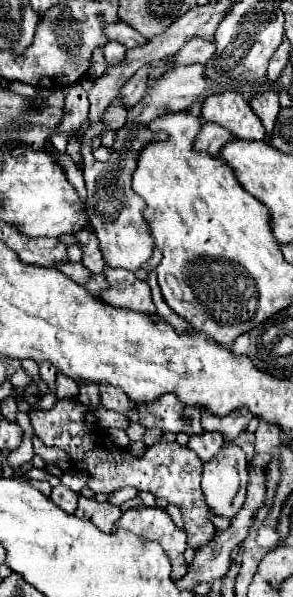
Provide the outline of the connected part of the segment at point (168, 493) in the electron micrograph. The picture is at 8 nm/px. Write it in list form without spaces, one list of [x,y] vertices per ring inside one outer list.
[[[57,400],[51,410],[41,410],[41,408],[29,410],[29,418],[35,428],[35,436],[43,444],[63,448],[71,456],[75,468],[91,476],[89,488],[93,492],[111,494],[123,486],[147,490],[155,498],[165,498],[169,504],[175,504],[181,508],[183,522],[185,522],[183,530],[187,534],[187,544],[193,550],[211,542],[215,534],[215,526],[209,520],[211,510],[203,502],[203,492],[199,486],[201,472],[203,472],[203,460],[191,454],[187,446],[181,446],[177,442],[167,442],[163,438],[159,438],[151,448],[147,448],[143,458],[133,458],[125,448],[119,448],[111,440],[105,440],[101,428],[83,426],[83,416],[87,410],[89,408],[83,404],[77,404],[71,400]]]

